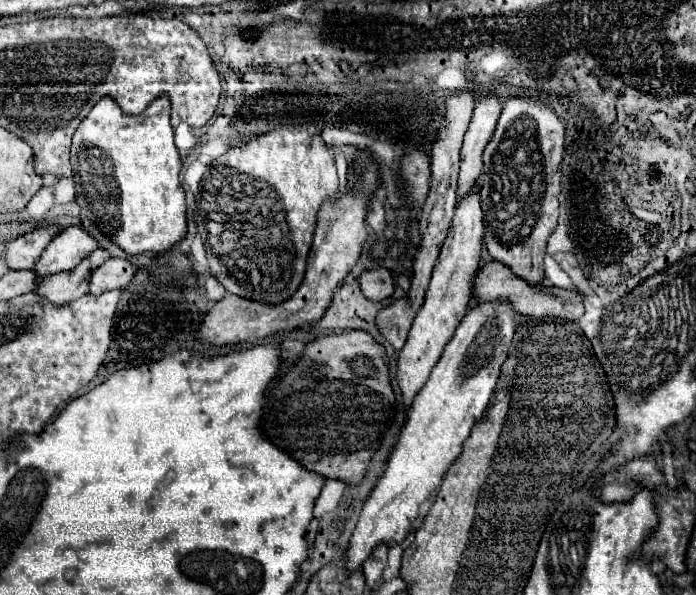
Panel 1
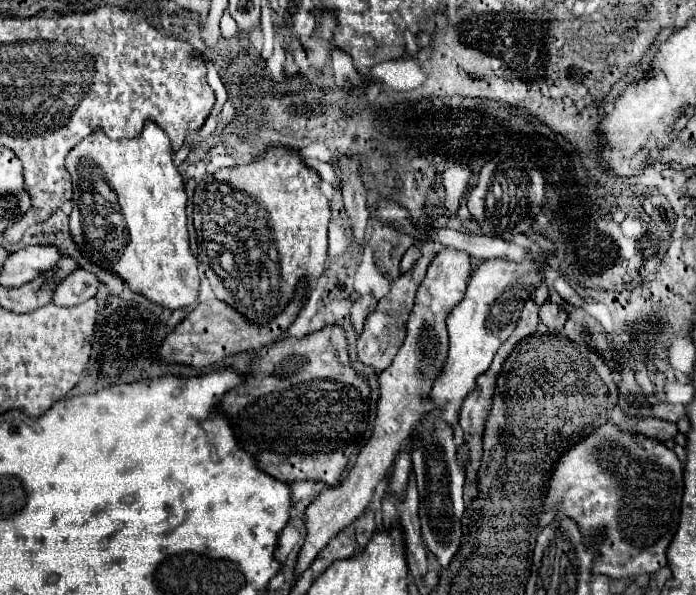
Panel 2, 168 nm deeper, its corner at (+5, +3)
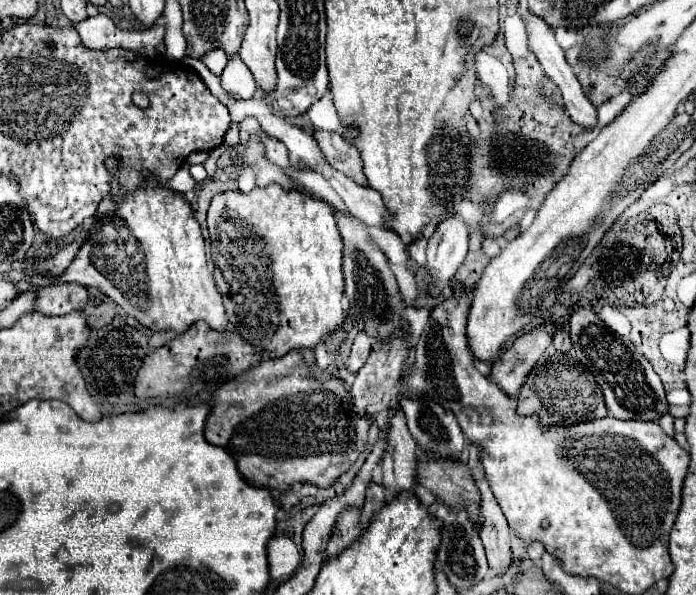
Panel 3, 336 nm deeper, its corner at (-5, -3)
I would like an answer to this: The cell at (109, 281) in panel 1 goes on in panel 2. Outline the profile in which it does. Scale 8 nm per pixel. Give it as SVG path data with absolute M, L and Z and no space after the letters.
M77 269L67 279L63 279L61 285L55 289L53 303L59 307L79 305L79 303L95 297L99 287L101 287L101 281L95 273L91 273L87 269Z

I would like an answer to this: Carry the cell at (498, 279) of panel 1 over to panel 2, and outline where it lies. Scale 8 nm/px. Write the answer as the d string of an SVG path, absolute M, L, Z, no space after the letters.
M547 301L545 305L541 305L539 309L539 319L541 323L551 329L551 331L561 331L565 321L567 321L567 309L563 305L553 305L551 301Z

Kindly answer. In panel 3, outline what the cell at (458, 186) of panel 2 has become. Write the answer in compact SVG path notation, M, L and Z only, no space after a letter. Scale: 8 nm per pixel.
M461 217L445 219L443 223L439 223L439 229L435 233L439 235L439 241L427 243L427 261L425 261L425 267L429 271L435 271L427 287L427 295L433 297L441 295L443 289L451 283L469 247L467 229Z

